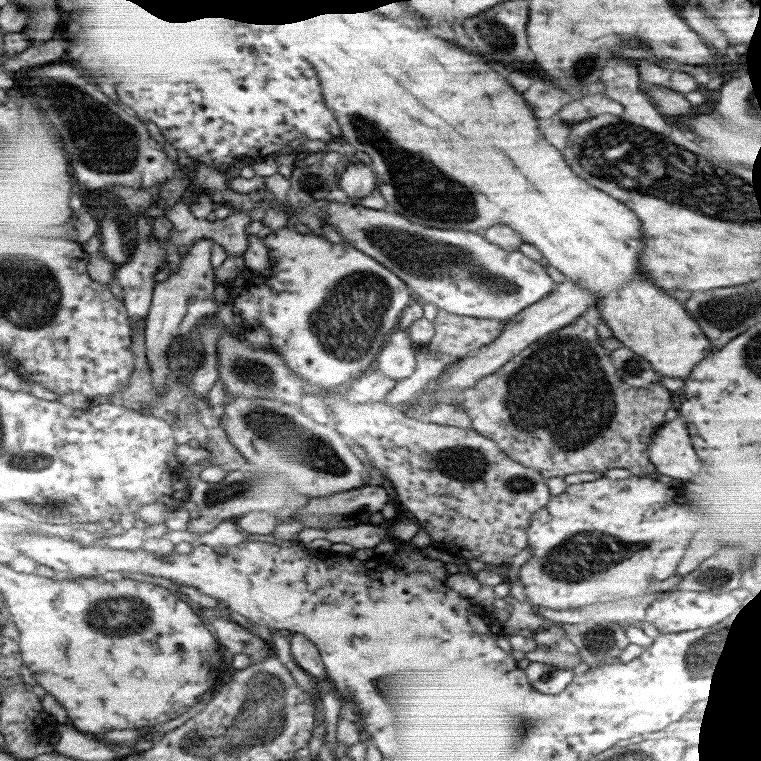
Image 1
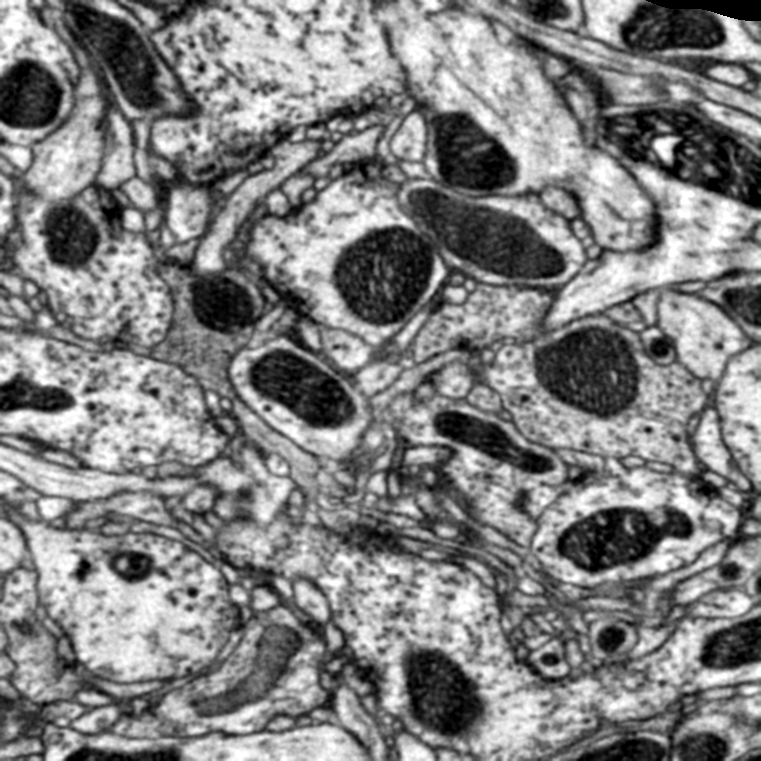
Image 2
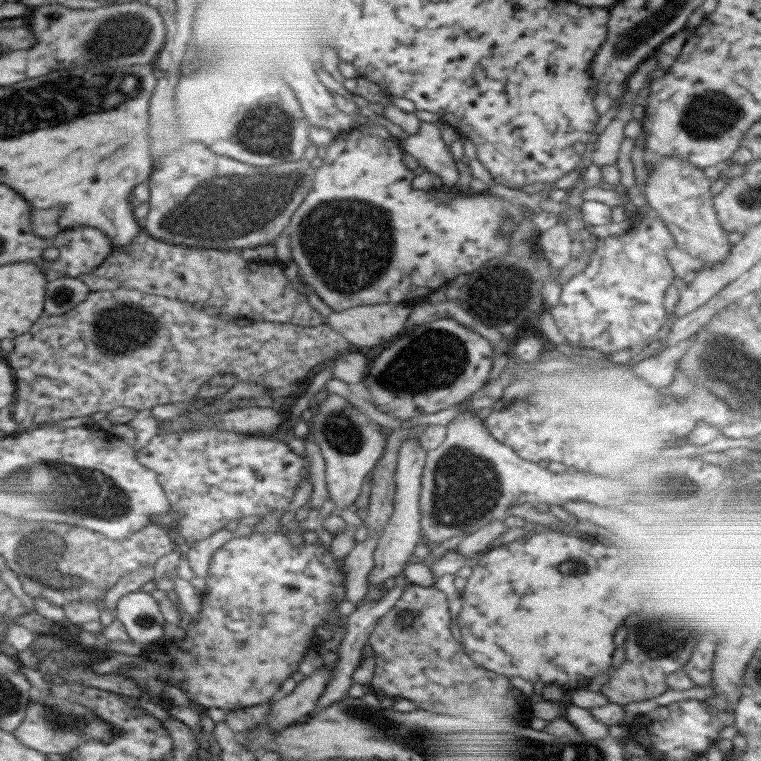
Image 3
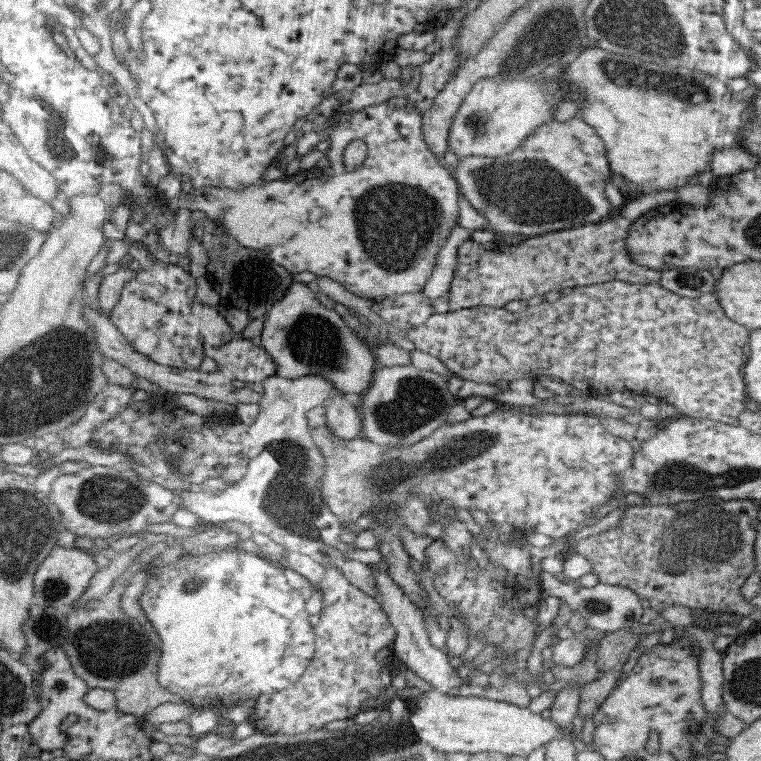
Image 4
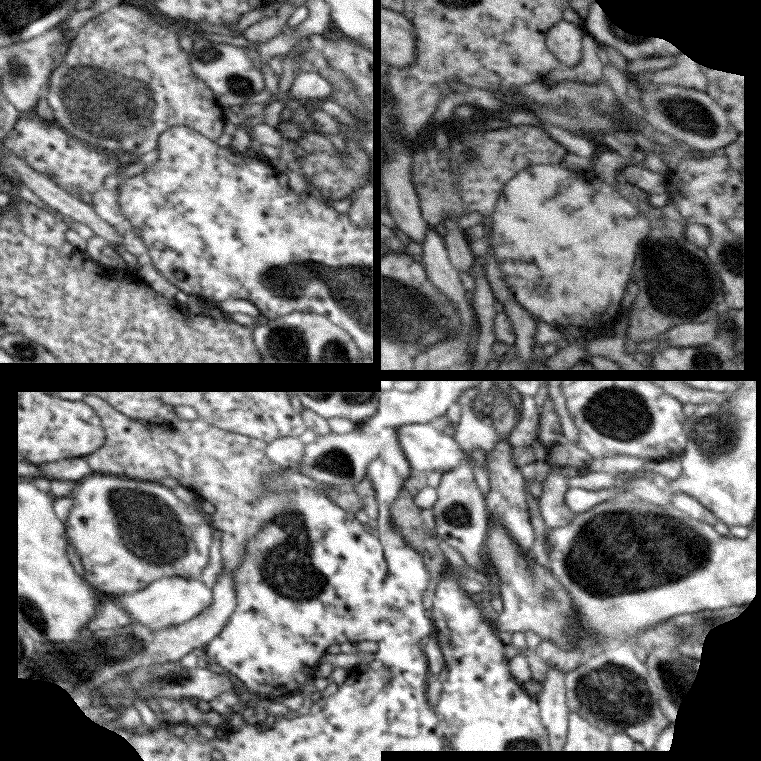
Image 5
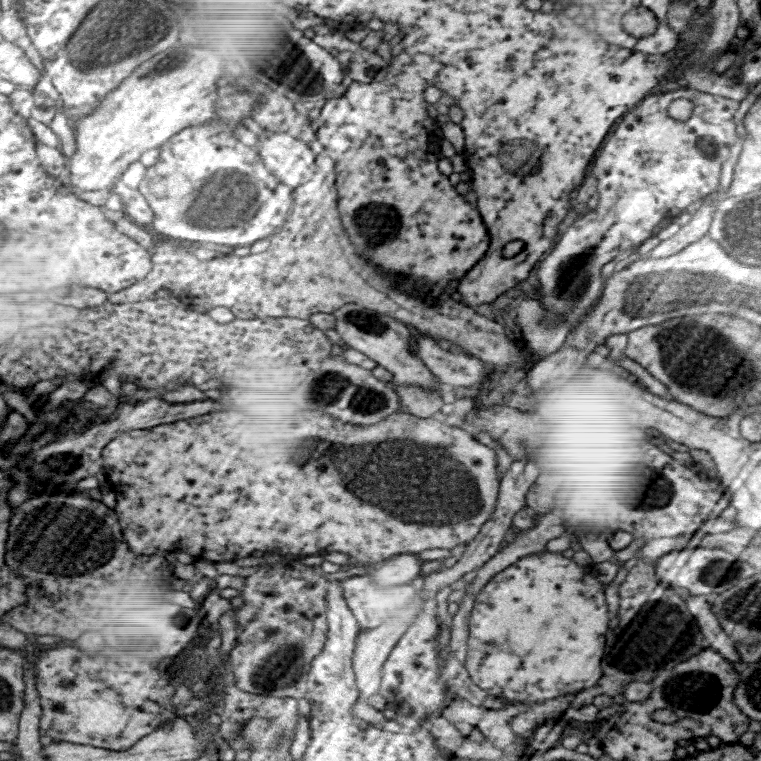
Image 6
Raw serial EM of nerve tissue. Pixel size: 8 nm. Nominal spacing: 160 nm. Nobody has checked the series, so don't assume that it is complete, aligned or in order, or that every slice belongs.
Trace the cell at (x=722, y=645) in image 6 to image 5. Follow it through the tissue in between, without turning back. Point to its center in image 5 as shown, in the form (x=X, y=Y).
(x=683, y=335)

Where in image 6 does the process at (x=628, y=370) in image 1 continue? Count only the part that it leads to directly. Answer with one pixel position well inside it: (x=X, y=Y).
(x=79, y=297)

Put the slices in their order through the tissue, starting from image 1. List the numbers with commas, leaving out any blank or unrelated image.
1, 2, 3, 4, 5, 6

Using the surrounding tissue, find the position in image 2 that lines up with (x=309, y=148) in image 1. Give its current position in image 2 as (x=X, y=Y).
(x=357, y=112)

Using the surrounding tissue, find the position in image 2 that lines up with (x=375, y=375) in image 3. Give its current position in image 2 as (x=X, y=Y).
(x=339, y=395)

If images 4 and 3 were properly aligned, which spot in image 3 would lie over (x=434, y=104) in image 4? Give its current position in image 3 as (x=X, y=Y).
(x=319, y=116)

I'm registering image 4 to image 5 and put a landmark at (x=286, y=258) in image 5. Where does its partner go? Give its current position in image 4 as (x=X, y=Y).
(x=466, y=468)

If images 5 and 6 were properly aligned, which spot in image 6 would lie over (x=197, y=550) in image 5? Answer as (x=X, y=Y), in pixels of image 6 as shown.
(x=273, y=203)

